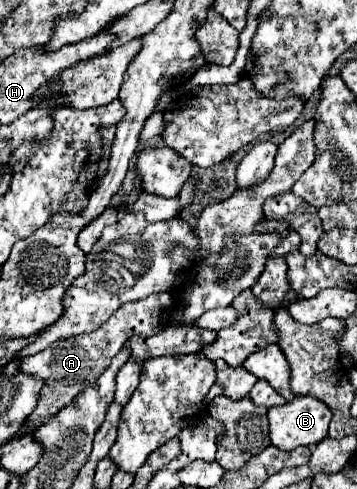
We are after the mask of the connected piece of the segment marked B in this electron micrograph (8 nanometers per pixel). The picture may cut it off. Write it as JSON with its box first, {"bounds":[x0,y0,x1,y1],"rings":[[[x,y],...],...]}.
{"bounds":[267,396,331,450],"rings":[[[299,396],[293,402],[269,408],[267,418],[269,418],[271,444],[279,450],[295,450],[297,446],[313,446],[327,436],[327,428],[331,422],[331,410],[319,398]]]}

